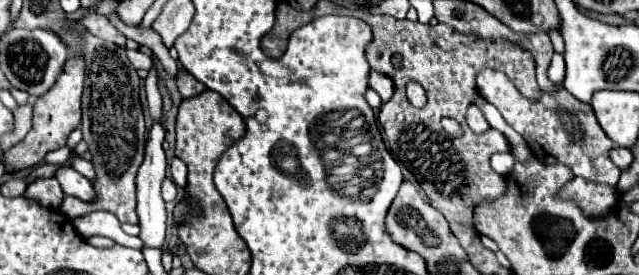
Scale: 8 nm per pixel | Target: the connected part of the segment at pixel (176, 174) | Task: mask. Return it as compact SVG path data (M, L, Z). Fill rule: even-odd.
M174 158L172 162L170 162L170 172L172 172L172 178L174 178L174 182L178 184L178 186L186 186L186 174L188 174L188 168L186 168L186 164L180 160L180 158Z

